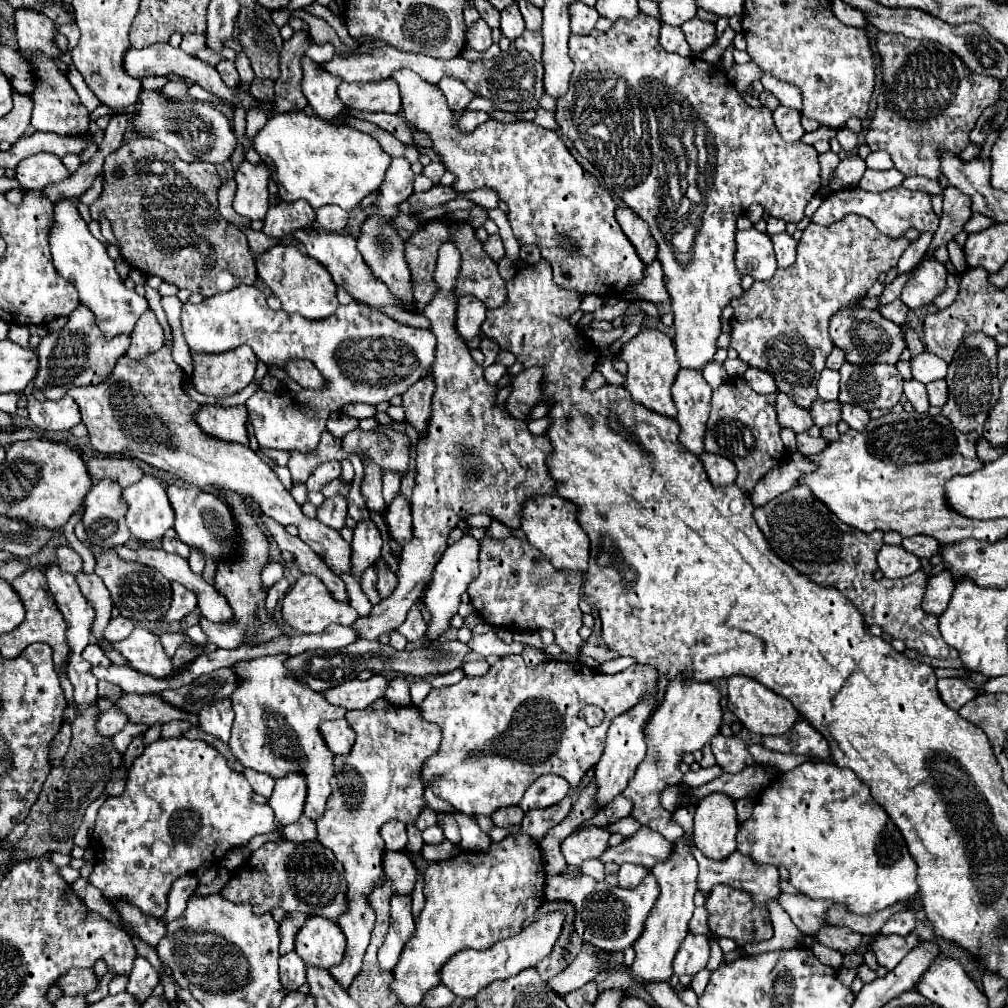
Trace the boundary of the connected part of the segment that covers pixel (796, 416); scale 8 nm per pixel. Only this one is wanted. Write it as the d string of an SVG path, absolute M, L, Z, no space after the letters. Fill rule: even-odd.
M778 392L778 422L780 426L788 426L794 432L806 432L810 426L814 426L810 414L802 410L790 396Z

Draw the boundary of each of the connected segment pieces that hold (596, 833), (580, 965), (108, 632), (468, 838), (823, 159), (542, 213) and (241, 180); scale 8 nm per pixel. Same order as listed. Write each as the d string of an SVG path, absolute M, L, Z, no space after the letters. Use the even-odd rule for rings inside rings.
M584 828L576 830L562 842L562 856L568 866L580 866L588 858L598 858L608 848L610 834L600 828Z
M588 944L582 946L582 952L568 964L568 968L564 972L560 972L558 976L546 980L546 984L558 994L558 996L566 996L578 988L582 988L586 982L594 980L596 974L600 974L598 962L594 962L594 946L590 948Z
M118 616L118 618L112 618L112 620L108 622L108 626L106 626L106 630L102 632L102 638L100 638L100 640L112 644L112 642L118 642L118 640L128 638L128 636L132 634L132 630L134 630L134 624L132 624L128 618Z
M454 812L454 818L456 818L458 826L460 826L460 834L462 834L460 846L464 850L480 852L480 850L490 848L490 836L478 828L478 824L476 824L476 820L472 816L462 816L460 812Z
M826 152L826 154L820 154L820 168L822 168L822 184L826 184L826 178L830 178L830 174L834 172L834 168L838 166L838 162L840 162L840 158L838 158L838 154L834 154L834 152Z
M406 68L394 72L392 78L400 86L404 118L412 128L422 130L430 136L432 150L442 158L446 170L450 170L456 176L452 190L456 194L468 194L478 188L492 188L510 208L508 220L518 242L536 244L542 252L542 258L546 258L552 264L554 282L570 290L582 292L584 296L598 294L608 298L608 296L620 296L632 282L642 278L644 274L642 260L638 258L638 254L634 254L630 240L616 222L614 214L618 208L616 202L606 192L606 188L602 188L598 180L576 162L576 158L570 154L568 146L562 142L558 132L546 130L534 122L524 120L510 124L498 120L486 120L474 132L464 134L458 128L458 122L454 120L452 110L448 108L446 98L438 86L428 84L418 74Z
M248 160L240 164L240 170L236 170L234 180L238 182L236 198L234 198L234 210L248 220L262 220L268 212L268 180L270 170L266 170L266 164L254 166Z

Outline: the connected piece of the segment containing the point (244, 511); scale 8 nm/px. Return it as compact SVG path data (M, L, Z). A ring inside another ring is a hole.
M218 490L226 502L226 506L232 512L232 518L238 526L238 548L236 548L236 556L234 560L220 560L218 568L216 568L216 580L214 580L214 588L230 602L232 608L232 618L228 622L216 624L206 620L204 616L200 616L200 626L204 630L204 634L208 636L208 642L216 644L218 648L238 648L238 646L260 646L266 644L278 636L284 636L284 632L278 628L274 616L268 616L266 612L266 594L268 588L262 586L262 568L270 562L268 558L268 540L262 534L260 526L256 524L254 516L252 516L252 506L248 504L248 500L240 494L228 492L228 490ZM254 622L260 622L260 628L256 628Z

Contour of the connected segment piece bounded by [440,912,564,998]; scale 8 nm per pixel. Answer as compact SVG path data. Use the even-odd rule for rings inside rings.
M560 912L546 914L540 920L522 928L522 932L518 932L516 936L498 942L498 946L494 946L490 950L482 950L482 952L480 950L462 950L462 952L454 954L442 966L440 984L446 986L448 990L452 990L456 996L474 998L490 982L516 976L518 972L522 972L526 968L534 968L542 958L546 958L562 932L562 924L564 924L564 916Z

